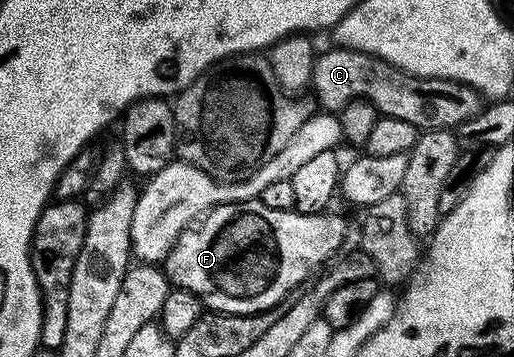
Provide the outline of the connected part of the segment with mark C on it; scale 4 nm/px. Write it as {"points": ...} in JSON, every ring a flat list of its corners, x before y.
{"points":[[337,45,331,48,331,51,326,51,323,55,321,52,314,61,312,92,318,98,318,103,322,106,319,108,323,112,341,113,353,99,367,99,377,109,379,116,396,117,419,129,440,131,457,129,483,109,483,96,467,83,457,83,451,79,421,79,375,55]]}

